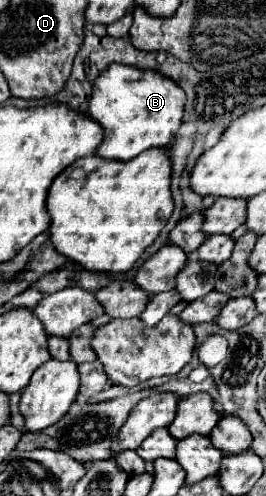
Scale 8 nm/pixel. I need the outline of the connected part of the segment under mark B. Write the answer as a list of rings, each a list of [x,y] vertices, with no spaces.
[[[122,64],[108,66],[106,72],[94,80],[92,96],[84,112],[88,118],[98,120],[104,130],[104,138],[94,154],[100,158],[126,162],[148,148],[168,146],[182,124],[184,102],[184,90],[174,86],[170,78],[164,78],[158,72]]]

